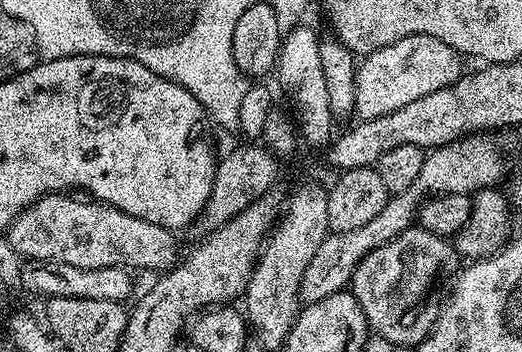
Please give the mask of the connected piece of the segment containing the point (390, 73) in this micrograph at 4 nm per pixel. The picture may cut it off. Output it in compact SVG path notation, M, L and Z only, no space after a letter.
M426 35L403 37L377 51L368 52L357 64L355 105L353 106L356 118L362 120L383 117L387 113L395 113L395 109L403 109L403 105L411 105L411 101L419 101L419 97L427 97L427 93L435 93L435 89L449 87L463 74L461 62L463 62L462 56L451 45L445 45L443 41L439 41L439 37Z

